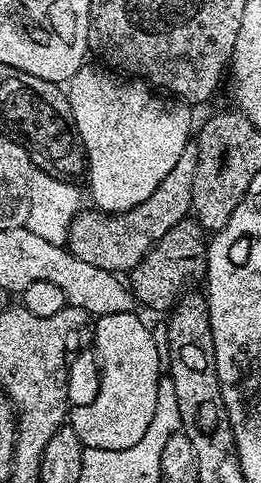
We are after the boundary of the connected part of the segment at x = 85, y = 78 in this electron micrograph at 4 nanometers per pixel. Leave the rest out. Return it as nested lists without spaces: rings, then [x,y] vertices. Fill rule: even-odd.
[[[84,64],[70,77],[66,90],[78,135],[86,149],[88,179],[90,178],[88,198],[89,201],[90,198],[94,201],[91,203],[97,209],[107,214],[123,214],[133,206],[139,206],[141,202],[148,200],[148,196],[156,192],[160,180],[164,180],[164,176],[168,176],[168,172],[176,168],[176,160],[180,160],[191,141],[190,125],[193,124],[194,118],[190,115],[191,107],[185,101],[167,100],[141,80],[127,80],[125,77],[115,76],[109,69],[97,70],[90,65]]]

